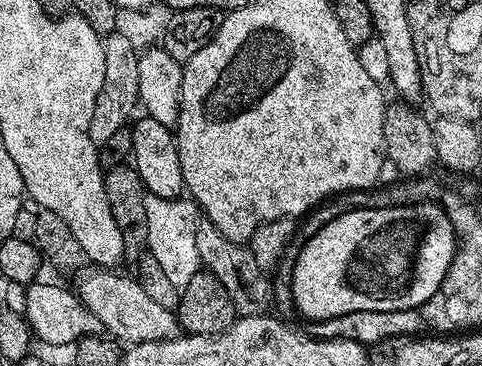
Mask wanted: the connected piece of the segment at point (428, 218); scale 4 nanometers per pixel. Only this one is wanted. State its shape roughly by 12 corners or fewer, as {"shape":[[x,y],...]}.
{"shape":[[440,203],[347,209],[289,270],[295,309],[418,311],[454,258]]}

